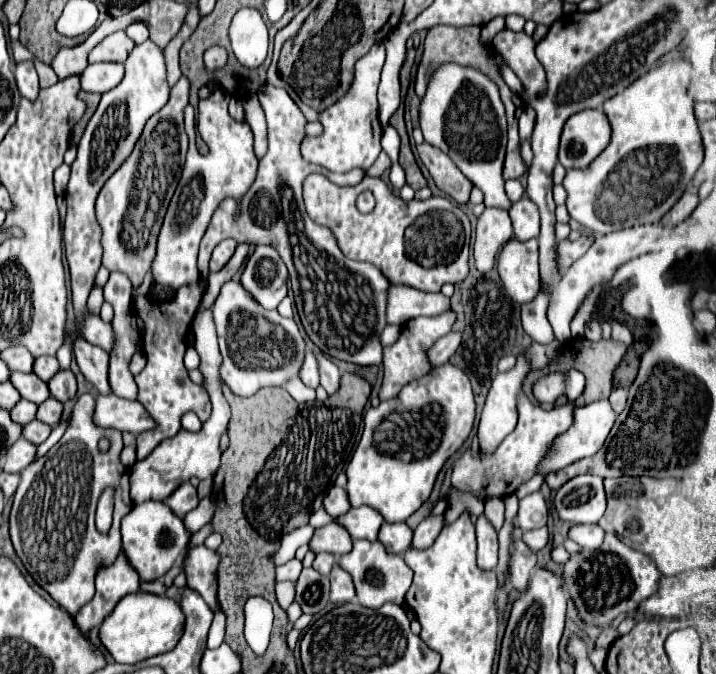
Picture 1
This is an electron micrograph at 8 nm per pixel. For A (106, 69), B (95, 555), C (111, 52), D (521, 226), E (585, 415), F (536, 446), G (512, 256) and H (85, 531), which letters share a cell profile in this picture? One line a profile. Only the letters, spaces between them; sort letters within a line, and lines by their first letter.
A
B H
C
D
E
F
G

